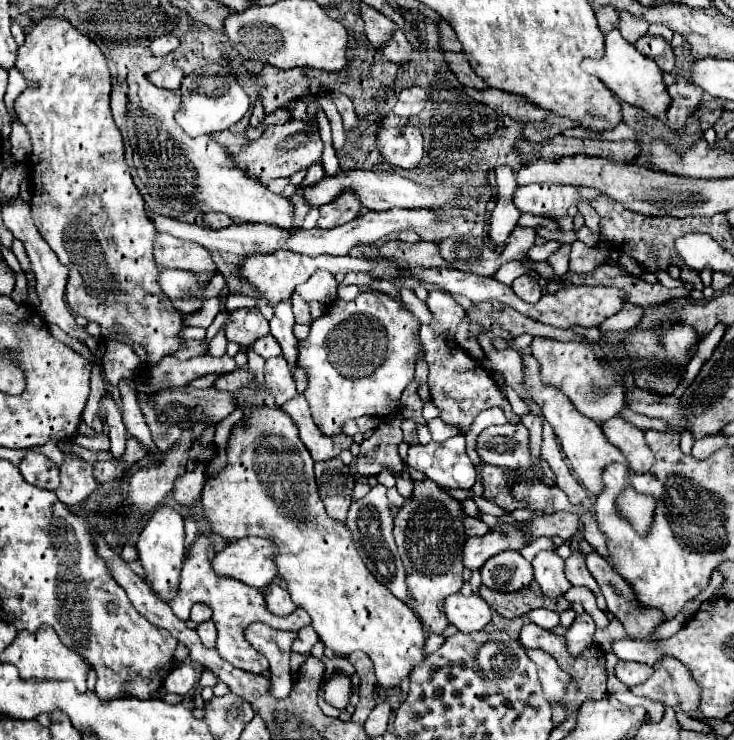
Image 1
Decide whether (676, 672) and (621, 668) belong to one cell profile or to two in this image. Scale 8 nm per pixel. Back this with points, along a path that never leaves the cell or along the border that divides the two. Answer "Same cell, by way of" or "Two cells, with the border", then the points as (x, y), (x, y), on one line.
Two cells, with the border (630, 688), (645, 683), (654, 674), (653, 667)

